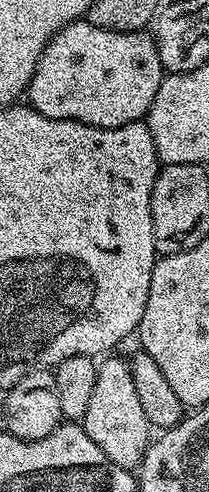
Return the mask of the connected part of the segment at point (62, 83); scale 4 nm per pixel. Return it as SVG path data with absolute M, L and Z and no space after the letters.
M80 20L70 22L47 41L43 55L39 58L31 82L25 91L31 109L57 120L73 120L97 128L117 128L147 117L147 110L161 88L165 71L157 44L150 33L142 30L106 30L97 28L92 22Z

